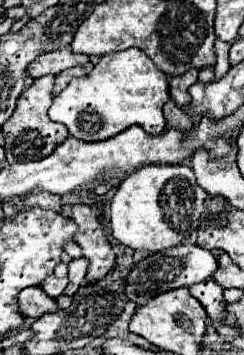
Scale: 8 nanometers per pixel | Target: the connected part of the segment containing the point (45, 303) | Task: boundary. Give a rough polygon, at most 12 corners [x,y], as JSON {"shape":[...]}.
{"shape":[[40,286],[18,294],[18,308],[34,322],[58,310],[58,304]]}

